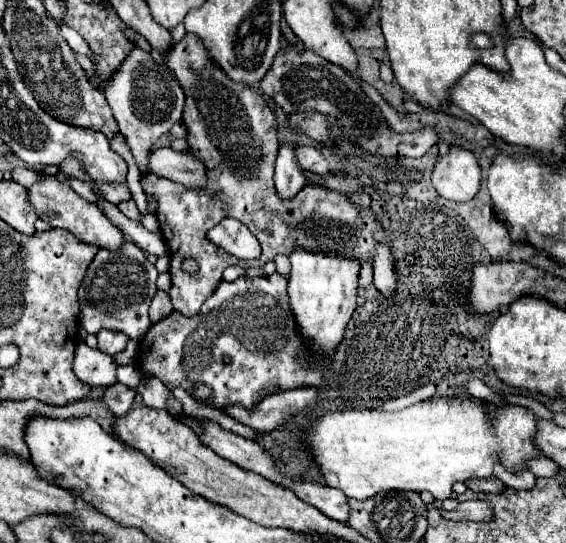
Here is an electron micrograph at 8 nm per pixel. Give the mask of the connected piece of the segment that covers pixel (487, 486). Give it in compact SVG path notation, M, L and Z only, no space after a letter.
M472 478L472 480L466 480L464 484L474 492L486 492L486 494L498 494L498 492L506 490L506 484L500 482L498 478L496 480L476 480L476 478Z

